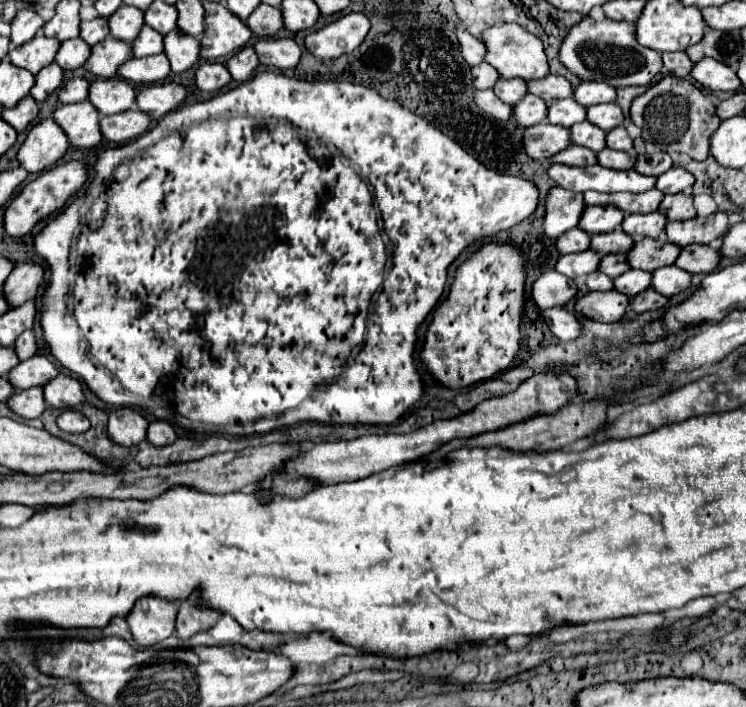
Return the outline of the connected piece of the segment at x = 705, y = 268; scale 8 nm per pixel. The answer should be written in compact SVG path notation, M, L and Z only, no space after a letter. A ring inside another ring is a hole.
M685 246L681 248L679 258L675 260L675 266L689 274L709 274L717 270L719 266L719 250L711 246Z

